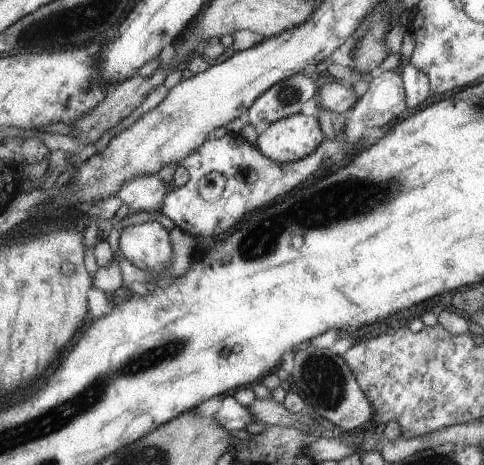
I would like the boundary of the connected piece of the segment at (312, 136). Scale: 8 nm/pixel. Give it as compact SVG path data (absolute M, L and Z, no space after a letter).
M297 113L271 123L255 145L269 160L286 164L311 155L324 137L316 117Z

